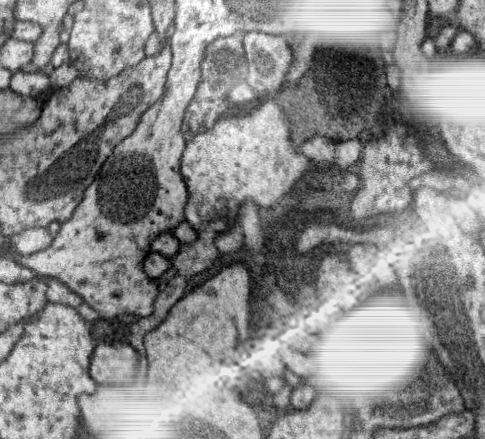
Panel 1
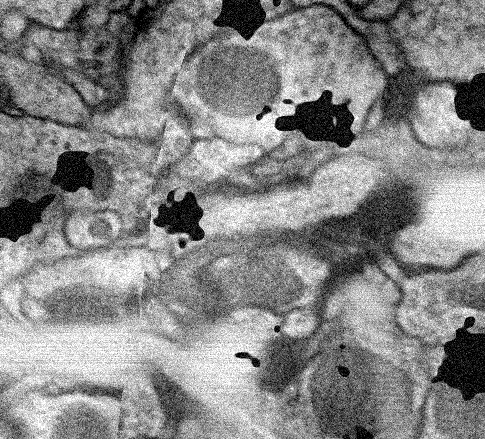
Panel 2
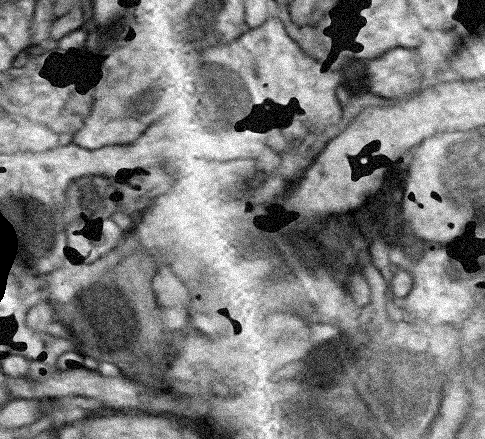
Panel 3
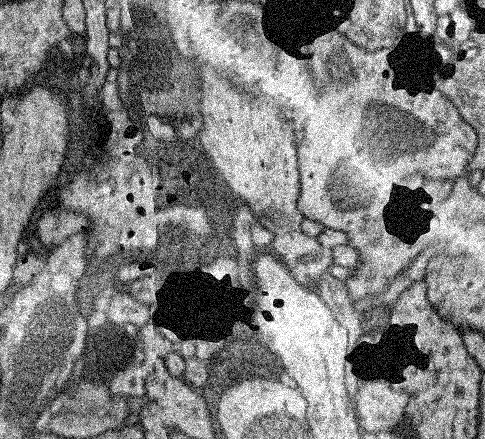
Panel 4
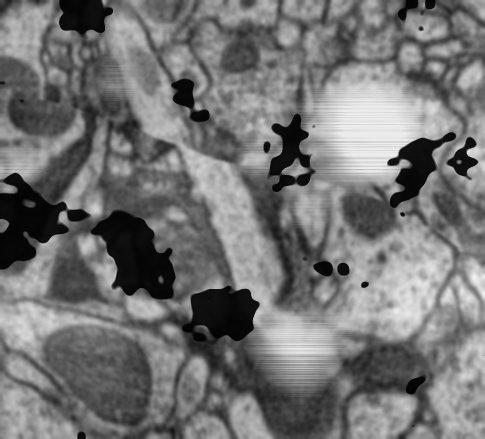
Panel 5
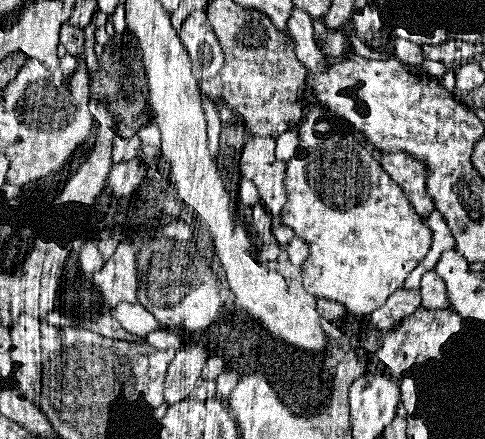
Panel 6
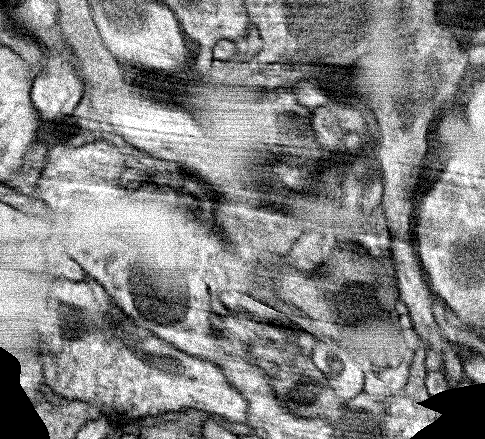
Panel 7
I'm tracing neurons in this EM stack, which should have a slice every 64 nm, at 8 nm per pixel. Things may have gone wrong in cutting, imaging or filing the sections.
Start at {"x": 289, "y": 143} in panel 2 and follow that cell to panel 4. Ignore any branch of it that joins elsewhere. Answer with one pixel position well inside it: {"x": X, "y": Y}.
{"x": 331, "y": 238}

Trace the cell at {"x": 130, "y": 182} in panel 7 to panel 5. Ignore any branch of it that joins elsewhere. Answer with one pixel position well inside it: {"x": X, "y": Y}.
{"x": 325, "y": 288}

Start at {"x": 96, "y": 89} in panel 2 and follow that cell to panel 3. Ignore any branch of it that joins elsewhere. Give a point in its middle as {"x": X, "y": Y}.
{"x": 67, "y": 124}

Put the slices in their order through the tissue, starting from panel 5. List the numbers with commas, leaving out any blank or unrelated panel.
5, 6, 2, 7, 3, 1, 4

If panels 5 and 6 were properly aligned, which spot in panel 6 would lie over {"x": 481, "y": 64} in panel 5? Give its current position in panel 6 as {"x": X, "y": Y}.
{"x": 479, "y": 66}

